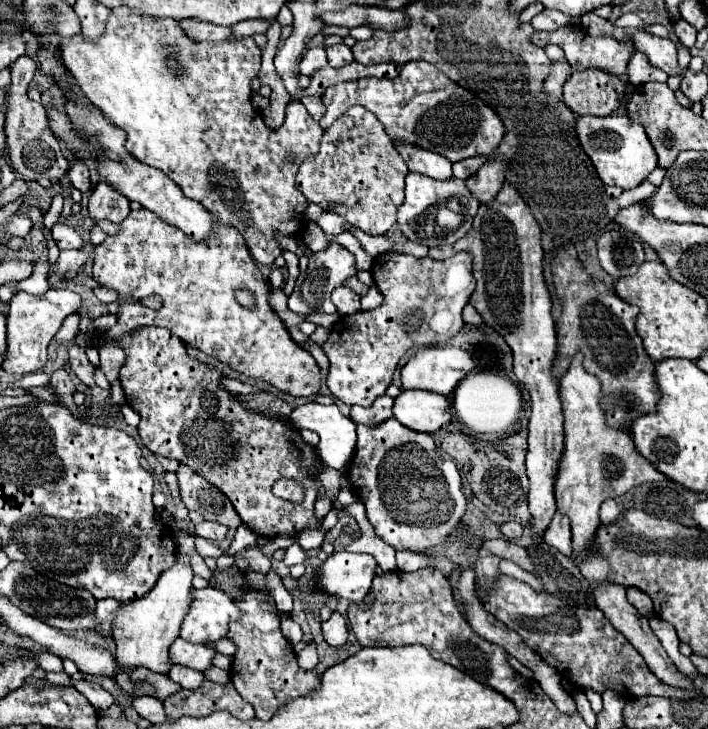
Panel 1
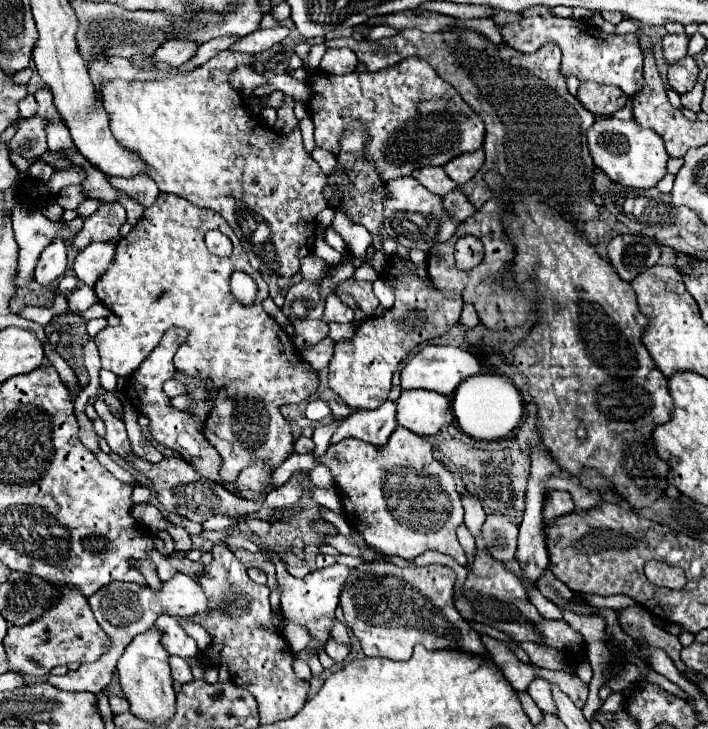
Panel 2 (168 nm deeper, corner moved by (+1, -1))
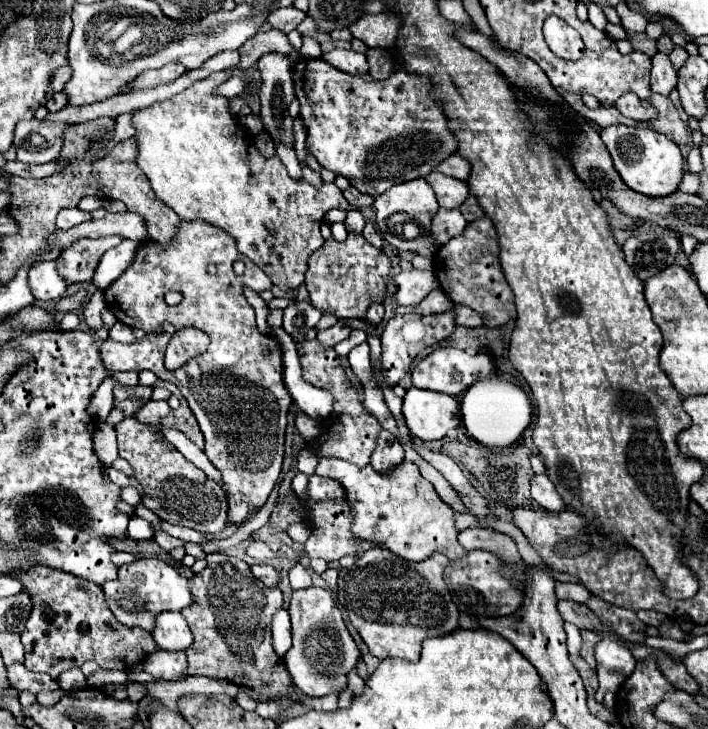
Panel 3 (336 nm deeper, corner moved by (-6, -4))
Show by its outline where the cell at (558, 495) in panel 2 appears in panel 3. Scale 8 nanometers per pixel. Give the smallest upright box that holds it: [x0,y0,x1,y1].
[531,475,567,511]

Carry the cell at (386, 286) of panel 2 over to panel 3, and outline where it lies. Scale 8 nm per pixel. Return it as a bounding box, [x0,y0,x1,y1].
[393,269,439,307]

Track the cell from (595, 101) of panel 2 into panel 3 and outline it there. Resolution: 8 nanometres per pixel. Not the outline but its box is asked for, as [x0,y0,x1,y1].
[615,93,655,121]

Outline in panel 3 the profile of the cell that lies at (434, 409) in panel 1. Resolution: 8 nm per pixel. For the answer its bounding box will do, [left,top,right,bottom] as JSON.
[403,387,461,441]

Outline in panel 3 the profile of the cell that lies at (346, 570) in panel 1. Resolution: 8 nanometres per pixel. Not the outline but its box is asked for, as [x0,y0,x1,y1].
[285,587,361,697]

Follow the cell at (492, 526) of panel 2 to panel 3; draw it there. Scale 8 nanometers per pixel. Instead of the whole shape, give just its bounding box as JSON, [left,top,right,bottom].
[459,527,521,563]

